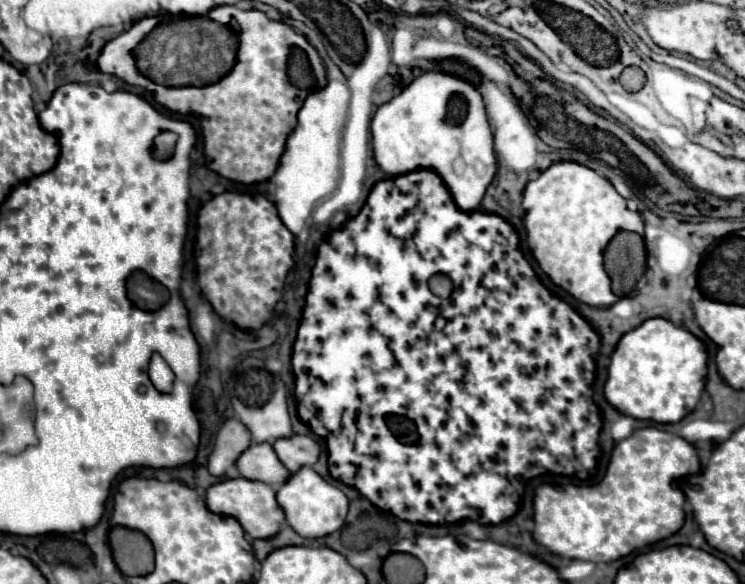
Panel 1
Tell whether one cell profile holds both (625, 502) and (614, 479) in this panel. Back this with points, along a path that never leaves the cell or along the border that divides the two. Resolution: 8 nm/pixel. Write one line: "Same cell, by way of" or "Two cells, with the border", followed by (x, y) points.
Same cell, by way of (618, 492)

